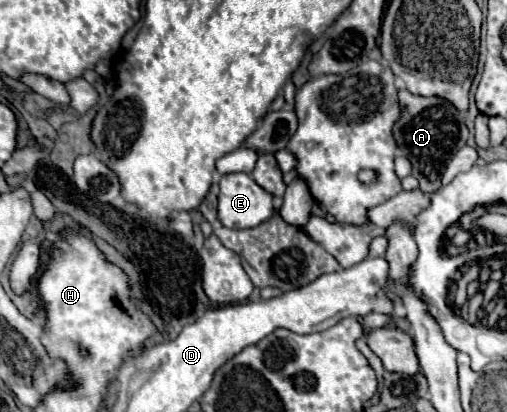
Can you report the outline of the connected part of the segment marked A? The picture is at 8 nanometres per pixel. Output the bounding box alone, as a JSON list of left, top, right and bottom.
[394,91,468,193]

